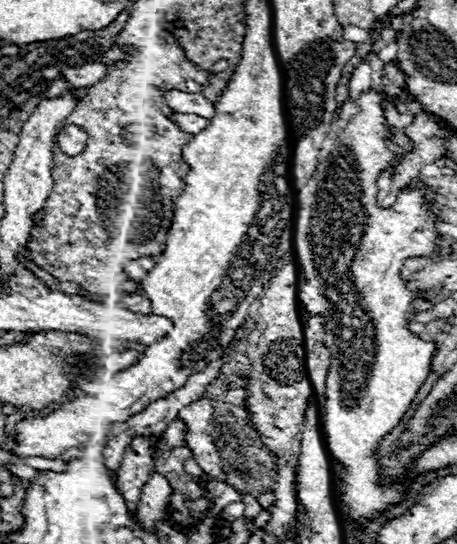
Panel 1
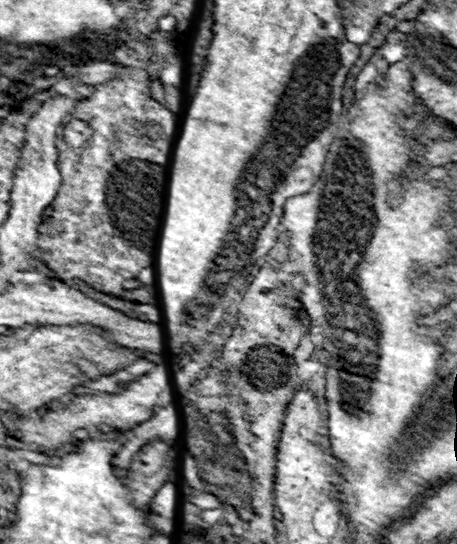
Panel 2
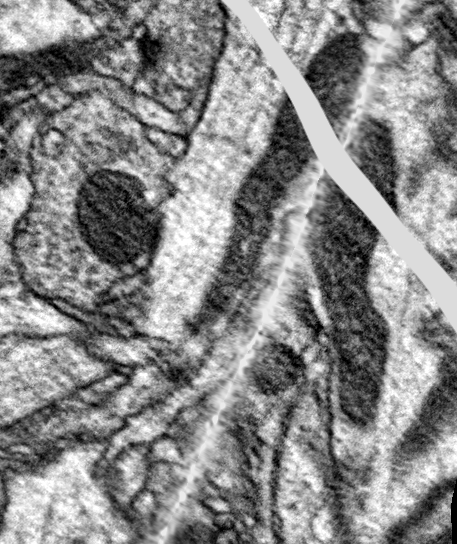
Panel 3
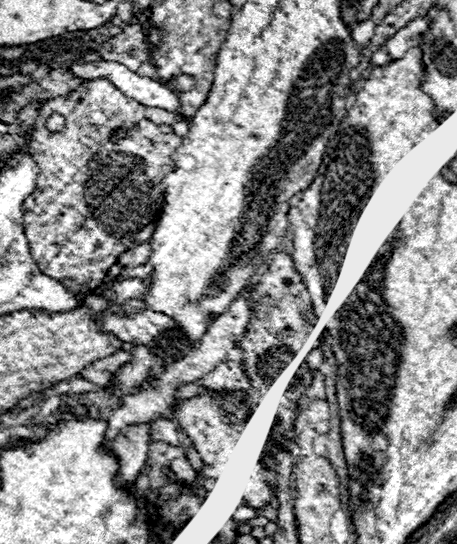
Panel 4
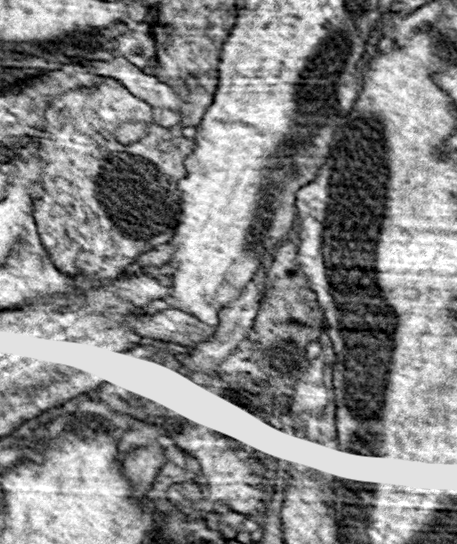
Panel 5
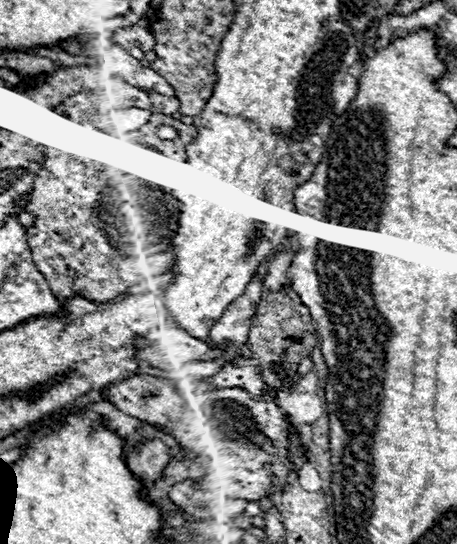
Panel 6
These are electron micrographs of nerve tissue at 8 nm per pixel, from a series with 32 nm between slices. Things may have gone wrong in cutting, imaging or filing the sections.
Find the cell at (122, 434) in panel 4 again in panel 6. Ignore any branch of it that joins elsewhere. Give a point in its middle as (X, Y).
(148, 460)

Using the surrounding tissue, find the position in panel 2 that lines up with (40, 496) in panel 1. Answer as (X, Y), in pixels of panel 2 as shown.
(37, 493)

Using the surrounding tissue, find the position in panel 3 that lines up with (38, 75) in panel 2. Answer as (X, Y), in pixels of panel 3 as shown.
(19, 84)

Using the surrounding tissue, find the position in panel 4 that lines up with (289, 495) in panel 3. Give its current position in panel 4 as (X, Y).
(309, 498)

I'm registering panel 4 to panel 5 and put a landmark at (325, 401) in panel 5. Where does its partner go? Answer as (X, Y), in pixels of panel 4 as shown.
(329, 415)

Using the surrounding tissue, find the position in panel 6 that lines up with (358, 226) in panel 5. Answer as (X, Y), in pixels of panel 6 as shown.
(357, 223)

